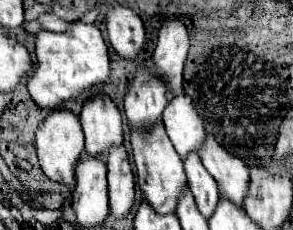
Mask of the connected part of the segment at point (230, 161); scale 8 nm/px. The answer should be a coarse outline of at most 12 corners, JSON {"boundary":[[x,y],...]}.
{"boundary":[[207,136],[201,162],[223,198],[245,210],[249,168]]}

